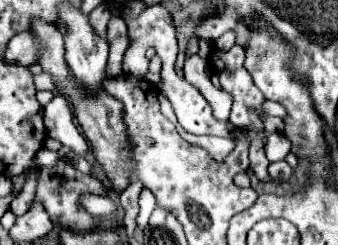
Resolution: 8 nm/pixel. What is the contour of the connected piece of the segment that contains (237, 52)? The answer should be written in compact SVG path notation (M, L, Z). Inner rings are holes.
M234 46L230 52L212 52L212 68L220 76L220 86L234 100L229 121L236 128L262 130L262 102L264 96L252 82L252 76L244 68L244 48Z

